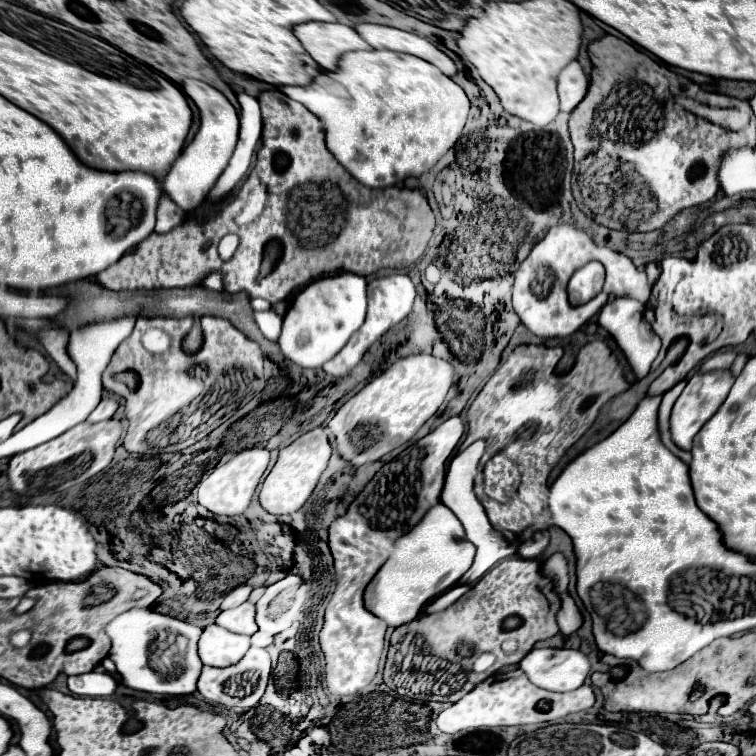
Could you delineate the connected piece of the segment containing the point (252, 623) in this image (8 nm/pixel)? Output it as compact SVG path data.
M244 602L232 610L224 610L220 612L220 616L216 618L216 622L224 628L228 628L230 632L238 632L244 636L252 636L258 626L256 626L256 606L252 602Z

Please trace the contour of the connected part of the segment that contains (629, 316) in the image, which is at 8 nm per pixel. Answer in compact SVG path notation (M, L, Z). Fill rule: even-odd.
M612 298L602 310L600 310L600 316L598 316L598 322L602 328L606 328L614 340L618 342L618 346L622 348L622 352L626 354L636 378L644 378L650 370L650 364L654 362L654 358L658 356L660 352L660 338L652 332L650 324L644 320L644 310L646 306L634 298Z

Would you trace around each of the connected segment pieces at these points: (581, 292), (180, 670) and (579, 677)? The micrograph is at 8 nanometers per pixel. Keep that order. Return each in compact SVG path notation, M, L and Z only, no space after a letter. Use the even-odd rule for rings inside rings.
M588 262L578 268L568 282L568 300L572 306L586 304L596 294L602 292L604 284L604 266L600 262Z
M134 608L114 618L106 632L112 638L110 658L114 660L116 672L120 674L124 686L166 696L186 696L196 692L196 682L204 666L198 658L198 638L202 628L158 614L150 608ZM158 636L162 636L162 652L152 648Z
M534 648L524 656L520 668L540 688L570 692L584 684L590 674L590 660L572 648Z

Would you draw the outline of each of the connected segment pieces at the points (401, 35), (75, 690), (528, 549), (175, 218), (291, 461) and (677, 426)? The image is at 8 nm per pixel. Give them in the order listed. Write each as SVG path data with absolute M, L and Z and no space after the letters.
M358 24L354 28L374 48L388 48L394 52L414 54L414 56L424 58L424 60L432 62L434 66L438 66L446 76L454 76L458 72L454 60L444 50L440 50L434 42L430 42L428 38L424 38L420 34L406 32L406 30L392 28L392 26L382 26L382 24Z
M88 672L80 676L70 676L68 678L68 690L76 696L92 696L92 698L104 698L112 696L116 690L116 680L110 674L98 674L98 672Z
M536 532L528 542L524 542L520 546L520 552L518 554L520 554L520 558L530 560L530 558L540 556L546 546L548 546L548 532Z
M162 198L160 206L158 206L158 220L156 220L156 232L164 234L170 232L172 228L176 228L184 218L184 210L178 208L174 202L170 202L168 198Z
M314 428L296 438L290 446L280 448L278 462L266 476L260 490L262 508L270 514L294 514L296 510L300 510L312 496L322 472L328 466L328 458L330 458L330 442L324 428Z
M714 370L714 372L706 372L706 374L694 374L686 388L682 390L680 398L676 400L674 408L672 408L672 418L670 418L670 432L674 442L682 448L682 450L690 450L692 448L692 440L698 434L698 430L716 414L718 406L722 404L722 400L728 396L730 388L734 384L734 376L728 370Z

